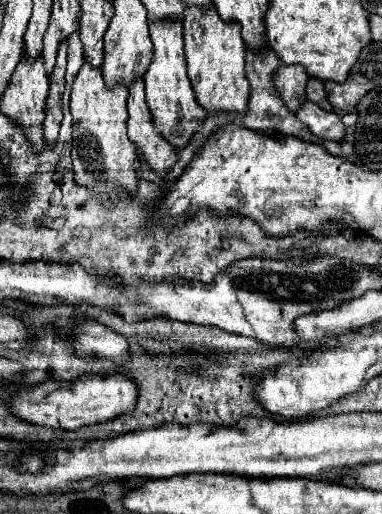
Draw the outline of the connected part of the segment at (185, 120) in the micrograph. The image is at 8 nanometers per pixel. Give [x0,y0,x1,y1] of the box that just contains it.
[144,19,206,147]

